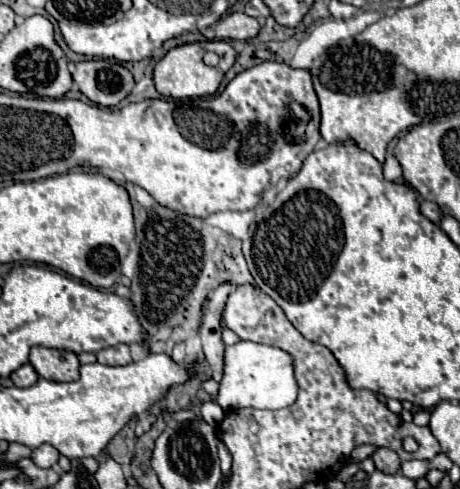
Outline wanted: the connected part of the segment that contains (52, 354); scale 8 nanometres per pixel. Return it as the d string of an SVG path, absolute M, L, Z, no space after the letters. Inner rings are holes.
M34 346L30 350L28 362L40 378L54 380L54 382L74 382L74 380L78 380L80 362L78 362L78 356L72 354L72 352Z

